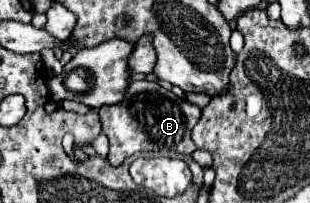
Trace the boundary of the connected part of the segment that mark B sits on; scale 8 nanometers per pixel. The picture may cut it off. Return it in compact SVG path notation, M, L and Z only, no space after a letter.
M132 81L122 103L106 105L106 109L100 109L98 113L102 121L102 131L110 139L108 161L114 167L122 165L126 157L138 151L160 151L162 147L174 149L182 155L192 155L192 151L196 151L196 145L192 143L190 133L200 119L200 109L176 97L172 91L164 89L160 83Z

